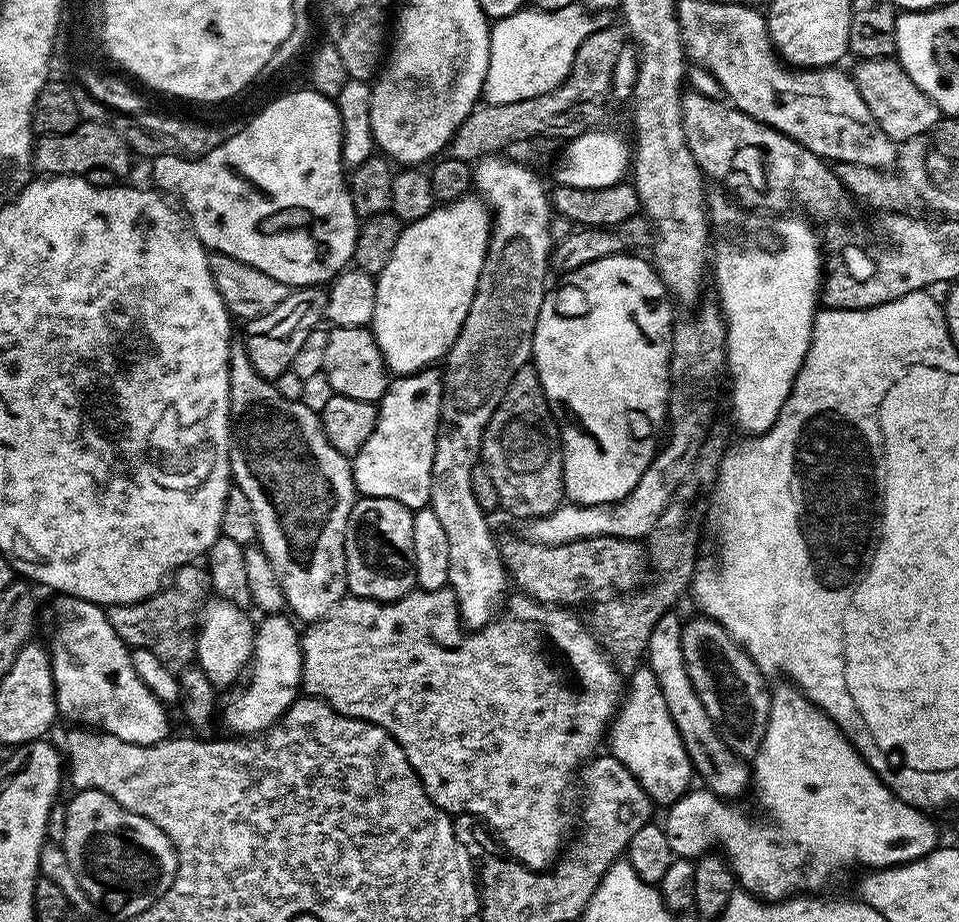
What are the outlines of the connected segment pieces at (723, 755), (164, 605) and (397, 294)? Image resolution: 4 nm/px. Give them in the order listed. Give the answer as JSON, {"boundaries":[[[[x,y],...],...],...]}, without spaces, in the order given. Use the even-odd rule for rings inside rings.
{"boundaries":[[[[675,611],[665,614],[655,623],[654,630],[648,639],[646,664],[654,672],[662,695],[670,712],[679,736],[684,744],[686,754],[692,763],[692,771],[702,779],[703,787],[721,798],[740,798],[744,791],[750,788],[750,768],[741,757],[736,756],[725,745],[720,732],[713,724],[713,720],[706,713],[706,708],[698,698],[686,670],[685,655],[682,654],[681,630],[683,619],[680,620]]],[[[196,562],[184,564],[176,569],[170,583],[149,600],[109,607],[108,621],[110,626],[114,626],[114,634],[118,634],[118,638],[123,640],[129,649],[145,648],[154,659],[161,660],[166,667],[183,670],[193,663],[196,655],[194,621],[197,619],[198,609],[205,603],[209,592],[207,567]],[[160,612],[164,612],[165,618],[173,620],[180,628],[172,628],[170,621],[160,620]]],[[[469,194],[434,207],[432,212],[409,223],[401,231],[394,255],[376,280],[376,305],[370,325],[389,373],[409,376],[412,372],[433,367],[447,357],[478,290],[478,278],[488,253],[488,239],[492,236],[492,217],[487,203],[479,195]]]]}

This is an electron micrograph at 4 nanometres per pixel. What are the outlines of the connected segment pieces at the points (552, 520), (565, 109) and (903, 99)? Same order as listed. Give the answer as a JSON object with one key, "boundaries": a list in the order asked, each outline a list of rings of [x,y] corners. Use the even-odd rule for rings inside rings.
{"boundaries":[[[[712,302],[712,304],[704,304],[692,317],[688,320],[688,325],[685,328],[680,326],[673,327],[672,330],[672,357],[670,358],[670,387],[668,390],[668,415],[666,417],[667,423],[670,427],[667,429],[668,432],[668,445],[661,447],[657,451],[656,455],[652,457],[650,466],[642,474],[642,478],[638,482],[638,486],[634,486],[634,490],[625,498],[625,500],[619,500],[616,504],[586,504],[579,505],[571,502],[565,503],[563,506],[556,509],[555,512],[550,513],[548,516],[542,516],[539,520],[531,521],[530,532],[531,539],[537,540],[540,544],[565,544],[571,540],[589,540],[595,536],[621,536],[623,540],[638,540],[643,541],[650,530],[654,530],[654,522],[658,522],[658,518],[662,514],[662,510],[666,510],[666,506],[674,498],[674,494],[678,490],[678,486],[682,486],[682,482],[690,474],[690,470],[694,466],[694,462],[698,458],[698,454],[702,450],[702,442],[708,436],[709,428],[713,427],[714,421],[712,420],[716,416],[716,399],[720,396],[720,379],[725,379],[726,376],[726,357],[728,355],[728,325],[724,318],[724,313],[721,312],[719,303]]],[[[609,26],[591,32],[582,46],[578,46],[570,74],[554,90],[526,98],[522,102],[484,102],[473,108],[472,113],[453,134],[446,149],[447,155],[475,162],[483,160],[489,154],[499,153],[516,140],[548,136],[567,142],[574,136],[593,131],[599,125],[596,123],[604,112],[604,103],[609,103],[610,100],[614,62],[618,62],[618,54],[622,54],[626,46],[625,33],[617,28]]],[[[874,58],[860,60],[850,75],[858,86],[858,94],[862,94],[862,102],[870,106],[870,114],[874,114],[874,122],[886,130],[891,140],[903,142],[923,132],[929,132],[942,119],[940,108],[929,98],[906,74],[906,70],[895,58]]]]}

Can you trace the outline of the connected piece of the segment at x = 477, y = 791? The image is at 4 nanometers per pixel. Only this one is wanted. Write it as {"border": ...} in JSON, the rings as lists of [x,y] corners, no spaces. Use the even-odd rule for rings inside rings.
{"border":[[[451,587],[439,588],[436,592],[414,590],[410,595],[403,596],[392,604],[380,604],[376,600],[363,600],[360,596],[345,595],[340,603],[332,607],[330,614],[326,614],[321,620],[311,621],[305,627],[308,629],[303,629],[300,637],[302,654],[300,678],[303,691],[307,695],[324,700],[334,711],[340,712],[343,716],[365,720],[386,729],[402,746],[410,766],[416,771],[416,777],[419,778],[428,797],[443,812],[474,816],[477,821],[485,825],[488,823],[487,827],[498,837],[503,851],[509,857],[515,858],[519,864],[525,864],[534,872],[542,872],[555,865],[566,844],[564,831],[568,828],[568,820],[564,817],[563,806],[560,805],[564,800],[564,791],[567,790],[571,780],[573,783],[581,765],[597,755],[596,747],[599,746],[600,739],[602,741],[605,739],[613,717],[621,706],[622,684],[620,688],[621,677],[613,661],[606,655],[599,639],[585,621],[583,624],[572,613],[575,611],[564,606],[539,604],[531,596],[515,595],[507,597],[506,607],[499,613],[498,618],[492,619],[485,628],[469,632],[460,619],[460,606]]]}

